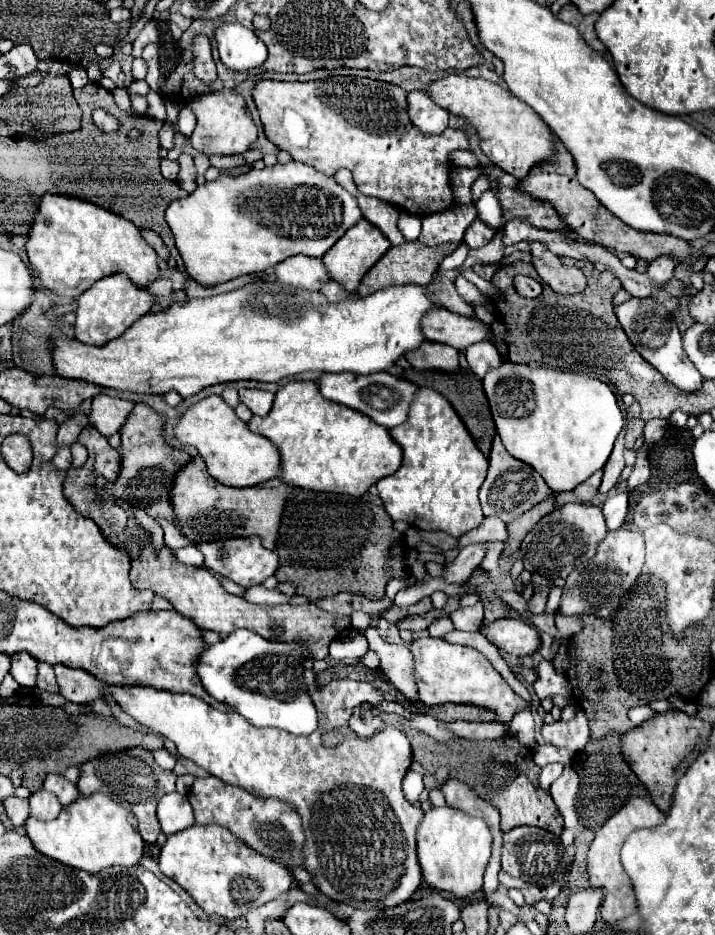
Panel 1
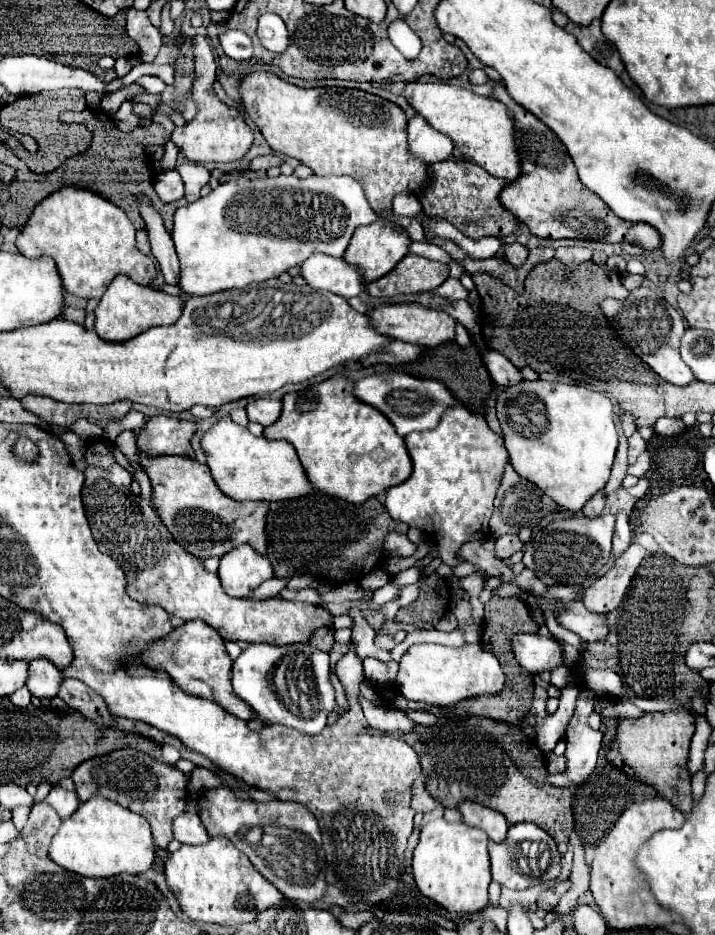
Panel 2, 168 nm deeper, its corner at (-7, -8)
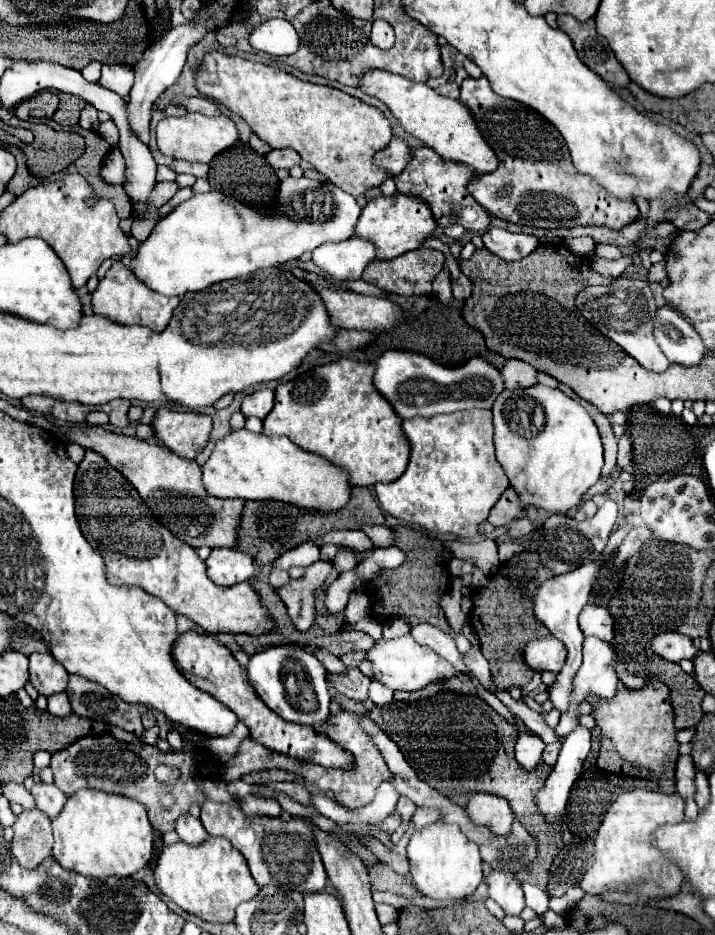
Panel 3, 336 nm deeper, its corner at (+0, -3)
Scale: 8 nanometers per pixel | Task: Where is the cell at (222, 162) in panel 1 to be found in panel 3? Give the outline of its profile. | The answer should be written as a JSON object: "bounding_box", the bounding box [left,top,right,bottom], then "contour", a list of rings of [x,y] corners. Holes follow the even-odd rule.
{"bounding_box":[266,150,300,170],"contour":[[[272,150],[270,154],[266,154],[266,160],[268,160],[268,164],[272,166],[272,168],[286,168],[286,170],[290,170],[290,168],[294,168],[294,166],[298,166],[300,164],[300,156],[294,152],[294,150]]]}

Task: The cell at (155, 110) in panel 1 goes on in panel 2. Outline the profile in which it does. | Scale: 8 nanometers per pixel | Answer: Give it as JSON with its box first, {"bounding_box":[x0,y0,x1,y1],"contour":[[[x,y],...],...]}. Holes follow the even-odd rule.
{"bounding_box":[171,35,253,163],"contour":[[[203,35],[193,37],[193,45],[195,45],[195,81],[191,87],[191,97],[199,111],[191,123],[173,129],[171,141],[185,153],[185,157],[189,161],[195,161],[195,163],[237,161],[251,149],[253,131],[245,123],[241,111],[225,105],[213,91],[213,85],[217,79],[217,73],[215,73],[217,65],[215,65],[215,55],[213,55],[213,49],[211,49],[207,37],[203,37]]]}

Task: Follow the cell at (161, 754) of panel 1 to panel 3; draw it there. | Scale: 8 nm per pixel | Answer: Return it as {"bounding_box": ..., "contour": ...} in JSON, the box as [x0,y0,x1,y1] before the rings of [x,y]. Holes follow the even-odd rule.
{"bounding_box":[66,674,168,738],"contour":[[[76,674],[70,676],[70,682],[68,682],[68,688],[66,688],[66,694],[70,698],[70,706],[72,706],[72,712],[78,714],[78,716],[84,716],[84,718],[90,718],[90,720],[98,720],[98,722],[106,722],[106,724],[116,724],[136,736],[140,736],[144,732],[144,726],[142,726],[142,714],[151,712],[157,719],[158,726],[160,728],[159,737],[166,738],[168,734],[168,720],[166,716],[157,711],[151,706],[143,704],[128,704],[124,700],[120,700],[120,696],[112,696],[106,688],[100,688],[100,684],[92,684],[90,680],[84,680]]]}

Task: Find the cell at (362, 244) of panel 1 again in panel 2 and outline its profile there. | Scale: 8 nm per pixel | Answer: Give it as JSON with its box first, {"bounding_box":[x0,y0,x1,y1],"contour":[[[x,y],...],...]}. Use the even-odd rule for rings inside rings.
{"bounding_box":[343,221,411,285],"contour":[[[377,221],[373,225],[365,225],[365,227],[359,227],[353,237],[351,237],[351,243],[347,247],[347,253],[343,255],[343,261],[347,261],[347,265],[353,265],[359,269],[361,273],[361,281],[363,285],[383,277],[387,271],[391,271],[405,255],[407,255],[407,247],[409,247],[411,239],[407,235],[405,229],[393,229],[389,223],[383,223],[383,221]]]}

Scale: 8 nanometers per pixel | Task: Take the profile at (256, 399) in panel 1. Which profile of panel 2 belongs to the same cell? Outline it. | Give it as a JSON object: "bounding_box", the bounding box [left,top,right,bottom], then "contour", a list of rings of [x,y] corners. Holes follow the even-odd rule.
{"bounding_box":[247,399,281,427],"contour":[[[253,399],[247,403],[249,421],[261,423],[263,427],[273,425],[281,415],[281,401],[277,399]]]}

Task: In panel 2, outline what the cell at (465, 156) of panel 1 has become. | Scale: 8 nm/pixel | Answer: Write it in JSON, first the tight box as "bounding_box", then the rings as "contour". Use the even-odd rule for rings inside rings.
{"bounding_box":[409,115,453,165],"contour":[[[419,115],[409,119],[409,147],[429,165],[453,157],[451,137],[431,129],[431,125],[427,125],[427,121],[423,121]]]}

